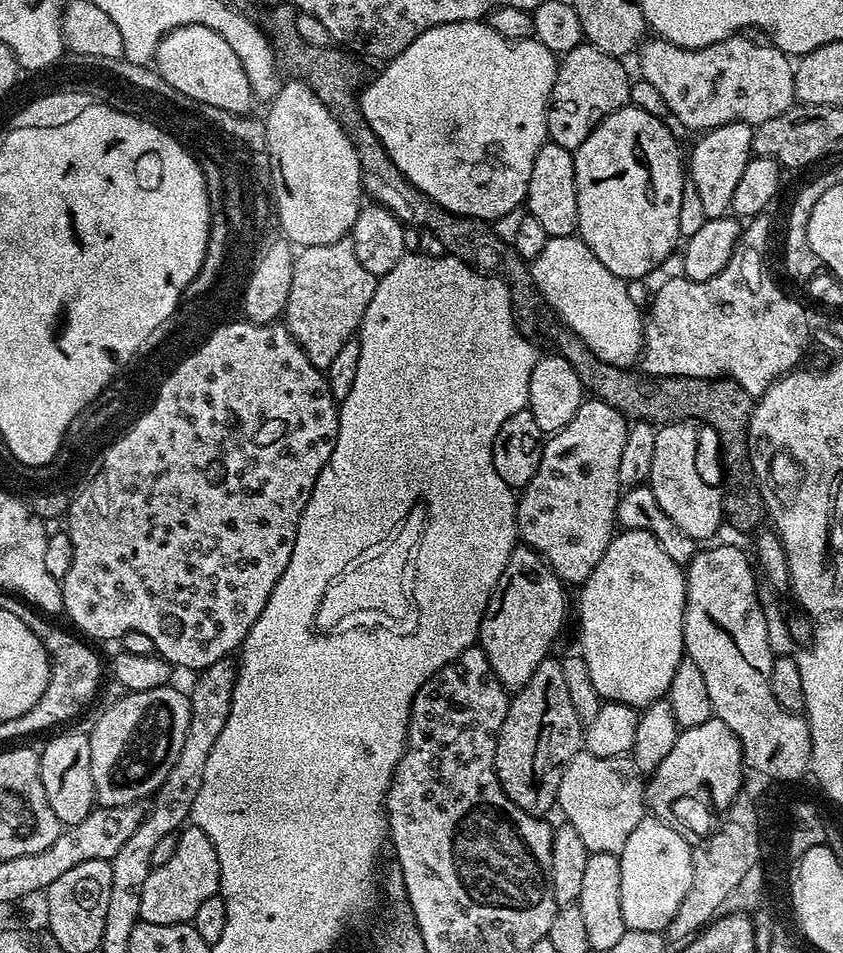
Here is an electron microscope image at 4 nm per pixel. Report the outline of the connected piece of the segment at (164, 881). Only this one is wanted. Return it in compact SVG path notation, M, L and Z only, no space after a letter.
M185 827L179 833L176 841L176 853L170 862L157 864L148 873L146 882L142 886L142 898L140 899L140 920L154 922L155 924L187 924L198 914L198 906L206 902L206 898L217 895L220 891L220 867L218 866L218 854L214 854L214 842L201 828Z

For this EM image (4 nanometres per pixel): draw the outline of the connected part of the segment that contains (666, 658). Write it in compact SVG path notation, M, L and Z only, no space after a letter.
M620 530L613 535L610 546L606 546L606 554L602 554L602 562L598 562L598 566L594 566L594 570L590 574L590 578L586 578L580 592L580 648L584 661L586 662L586 670L590 670L590 682L594 682L594 690L598 690L601 701L607 702L614 700L629 704L630 707L637 710L643 710L649 704L653 704L655 700L662 700L667 697L670 682L674 682L674 670L678 670L681 660L685 659L684 650L684 603L686 602L686 586L684 581L686 572L681 565L674 562L674 558L670 558L670 554L666 554L666 550L662 550L662 546L658 546L658 538L654 538L654 534L650 534L646 530Z

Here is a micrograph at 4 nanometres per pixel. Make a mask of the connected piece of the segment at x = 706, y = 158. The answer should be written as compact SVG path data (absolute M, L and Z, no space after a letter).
M736 120L733 124L723 124L717 128L709 128L704 136L692 148L692 164L690 160L690 183L698 186L698 194L702 201L702 210L708 217L725 215L731 209L734 190L742 179L742 170L746 170L748 161L752 159L753 125L743 124Z

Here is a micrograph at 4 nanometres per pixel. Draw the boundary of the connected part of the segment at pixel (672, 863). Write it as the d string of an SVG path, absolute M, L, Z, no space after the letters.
M651 814L630 830L626 846L620 851L622 870L622 918L625 929L663 933L678 911L690 888L693 845L667 820Z

